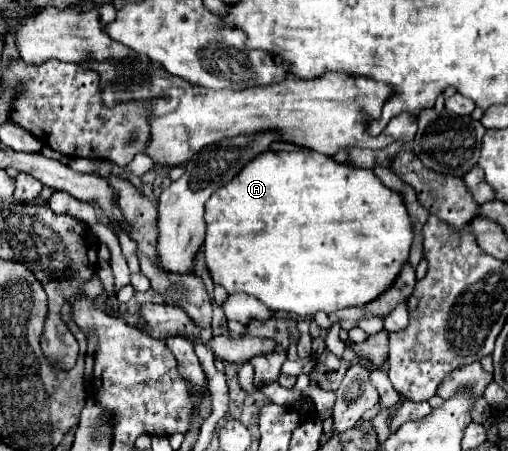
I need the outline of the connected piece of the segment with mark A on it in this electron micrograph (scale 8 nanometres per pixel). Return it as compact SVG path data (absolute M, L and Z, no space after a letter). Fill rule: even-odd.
M266 152L256 158L256 162L248 164L234 180L230 180L226 186L216 190L210 200L206 202L206 240L202 246L206 268L210 272L210 278L214 284L220 284L226 288L228 294L244 292L254 298L258 298L264 306L268 306L274 312L282 314L296 314L296 316L314 316L318 310L324 310L326 314L338 312L348 306L362 306L366 302L372 302L378 298L396 278L402 264L408 260L410 244L412 244L412 222L408 216L408 210L404 206L404 200L398 192L386 188L372 170L354 168L348 164L338 164L330 156L324 154L304 154L304 152Z

